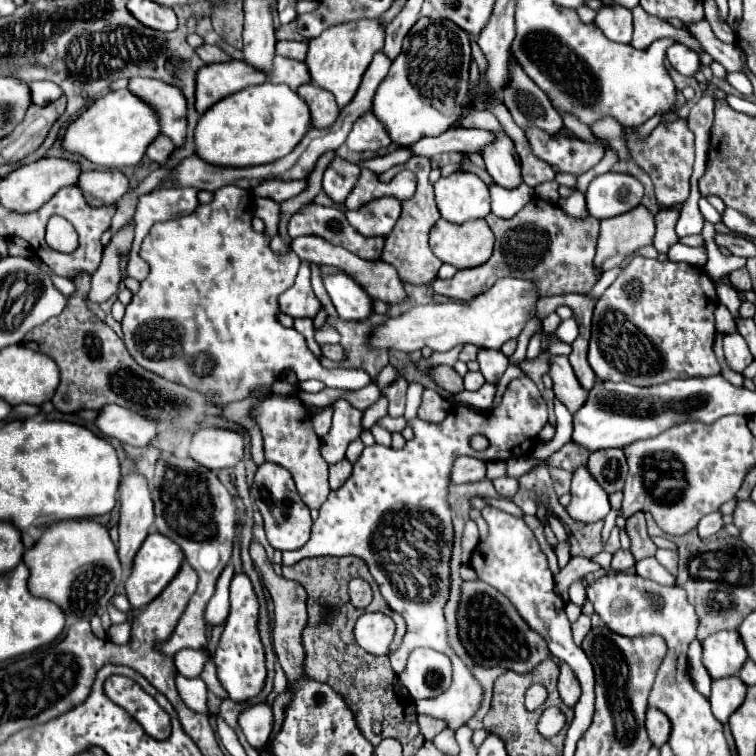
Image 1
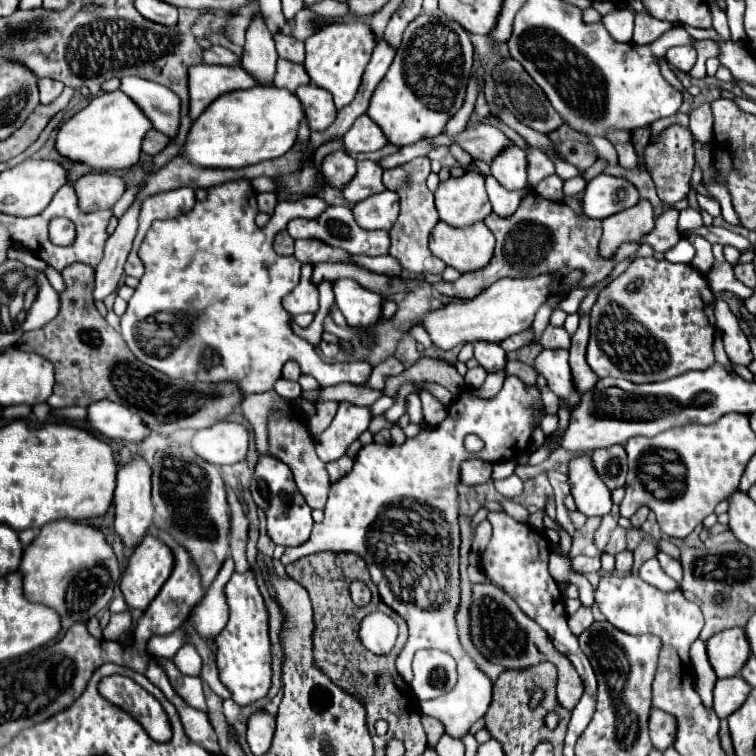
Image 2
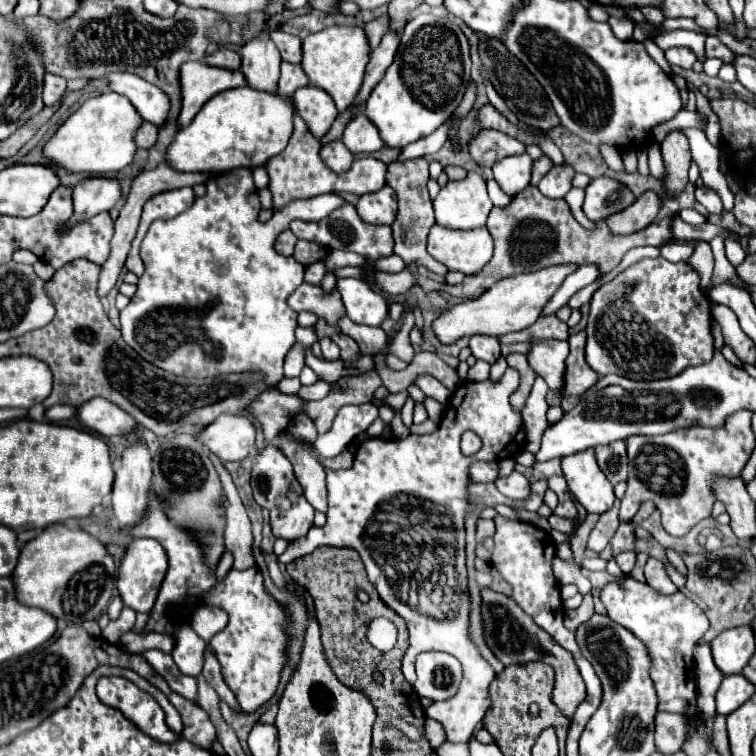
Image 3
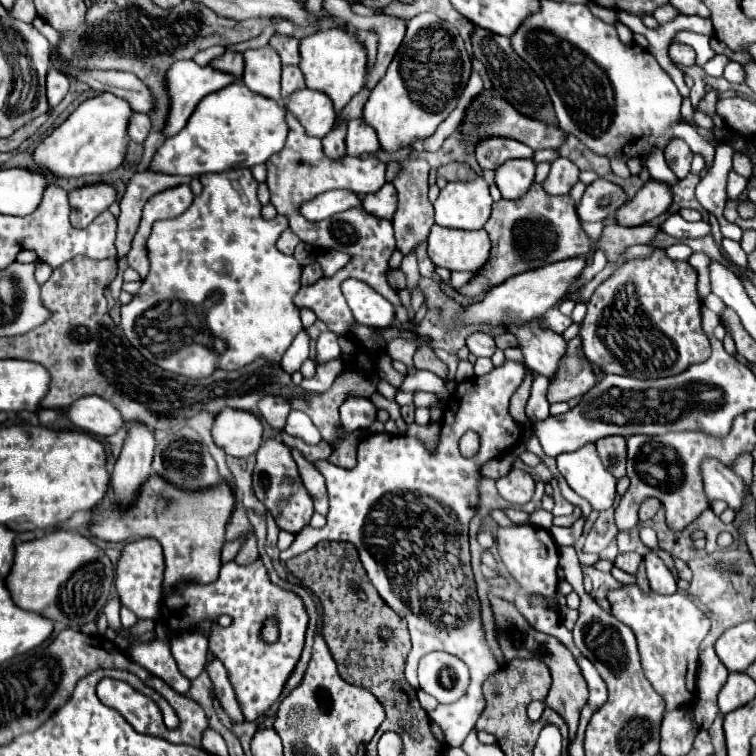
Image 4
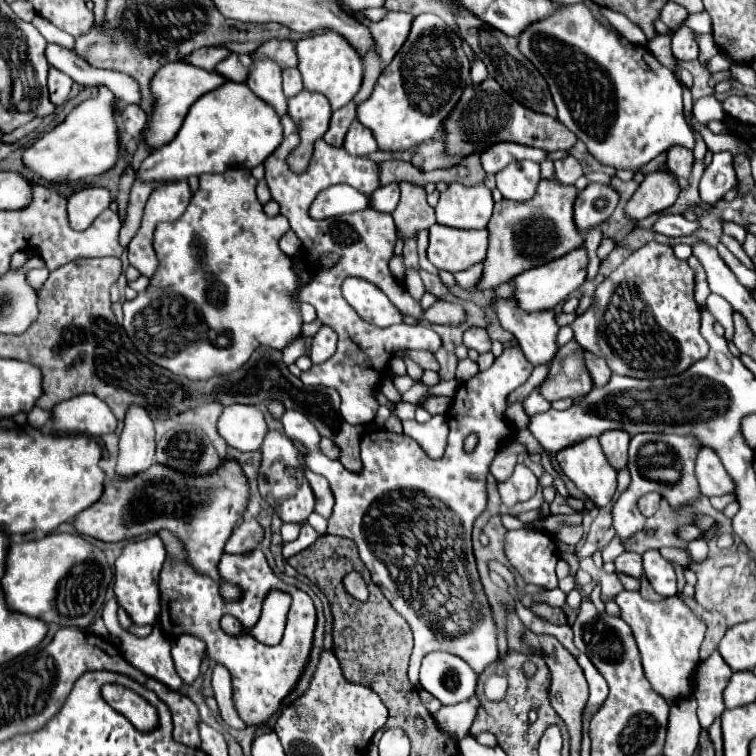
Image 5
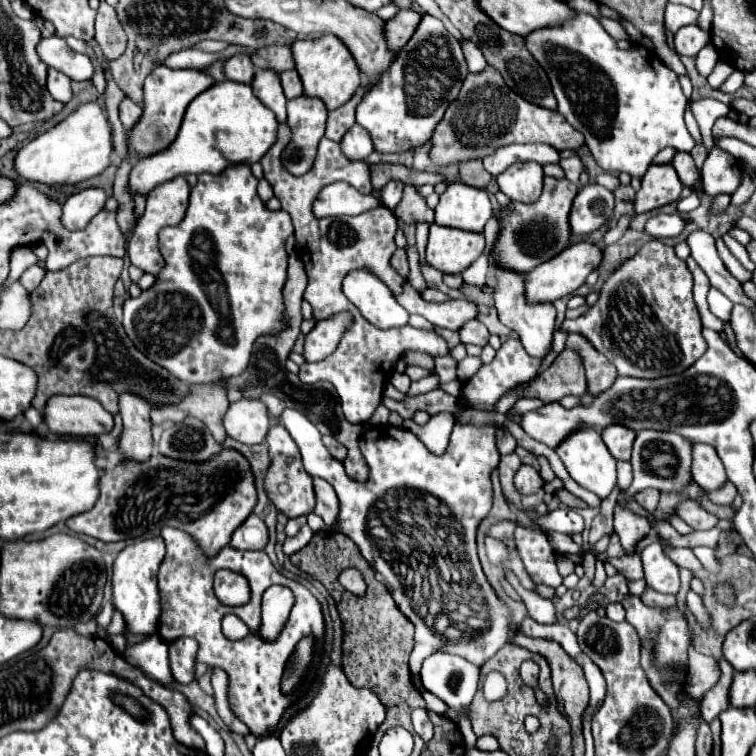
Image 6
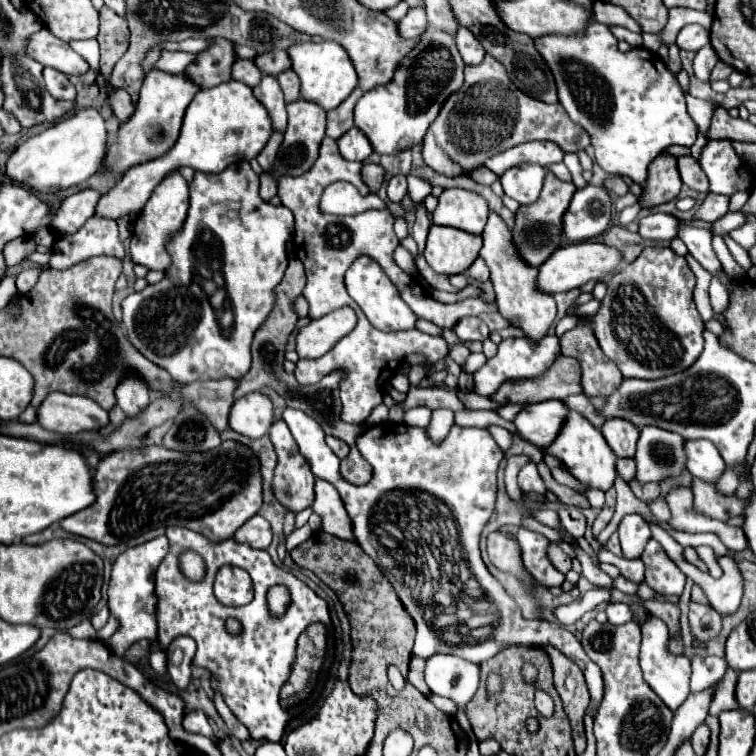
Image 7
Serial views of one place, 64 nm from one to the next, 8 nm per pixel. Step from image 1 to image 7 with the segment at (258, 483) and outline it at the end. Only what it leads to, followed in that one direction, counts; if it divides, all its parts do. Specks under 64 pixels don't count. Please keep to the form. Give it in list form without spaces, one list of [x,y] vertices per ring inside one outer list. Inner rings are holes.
[[[276,420],[272,424],[270,440],[272,440],[272,444],[276,448],[276,454],[278,454],[278,466],[276,466],[276,474],[274,474],[274,482],[272,482],[276,498],[292,512],[300,512],[300,510],[312,506],[316,476],[312,474],[308,460],[302,456],[302,452],[298,452],[298,444],[294,442],[294,438],[290,434],[290,428],[286,426],[284,420]]]

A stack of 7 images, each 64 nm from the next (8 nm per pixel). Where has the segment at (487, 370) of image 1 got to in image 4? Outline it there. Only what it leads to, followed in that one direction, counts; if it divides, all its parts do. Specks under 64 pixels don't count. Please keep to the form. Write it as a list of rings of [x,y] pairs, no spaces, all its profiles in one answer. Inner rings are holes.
[[[474,332],[466,338],[466,346],[470,348],[470,352],[474,356],[492,356],[494,350],[496,350],[496,344],[492,340],[492,336],[484,334],[484,332]]]

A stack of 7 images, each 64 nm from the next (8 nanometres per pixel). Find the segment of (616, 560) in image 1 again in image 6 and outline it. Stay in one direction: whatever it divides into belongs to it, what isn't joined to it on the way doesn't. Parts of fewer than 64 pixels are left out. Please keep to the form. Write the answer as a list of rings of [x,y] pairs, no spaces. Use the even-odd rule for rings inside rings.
[[[632,554],[632,556],[622,556],[622,558],[608,558],[608,562],[622,574],[626,576],[628,580],[640,580],[644,578],[644,570],[642,570],[642,562],[640,562],[640,556],[638,554]]]

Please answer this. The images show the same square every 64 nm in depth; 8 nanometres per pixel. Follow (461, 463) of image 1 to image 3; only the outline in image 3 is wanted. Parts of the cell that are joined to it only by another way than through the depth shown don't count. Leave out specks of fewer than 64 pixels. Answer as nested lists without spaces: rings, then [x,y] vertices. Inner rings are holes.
[[[478,462],[478,464],[472,464],[472,470],[470,470],[470,476],[472,476],[472,482],[494,482],[498,478],[498,462]]]

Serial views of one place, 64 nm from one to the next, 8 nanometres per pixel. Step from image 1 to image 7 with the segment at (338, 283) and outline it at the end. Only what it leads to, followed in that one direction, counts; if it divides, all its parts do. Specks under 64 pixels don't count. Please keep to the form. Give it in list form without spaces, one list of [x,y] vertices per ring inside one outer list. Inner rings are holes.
[[[360,256],[346,272],[346,288],[348,294],[356,300],[356,304],[362,308],[370,324],[374,324],[382,332],[398,332],[398,330],[410,330],[416,328],[416,314],[410,310],[410,306],[400,298],[398,288],[390,282],[386,272],[380,268],[380,264],[368,256]]]

